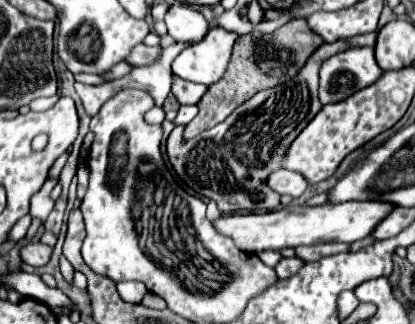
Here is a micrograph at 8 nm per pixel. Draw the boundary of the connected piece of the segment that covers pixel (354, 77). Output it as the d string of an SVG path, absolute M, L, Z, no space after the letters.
M349 48L331 56L321 66L321 86L319 98L321 104L341 102L377 82L383 70L379 68L373 48Z

